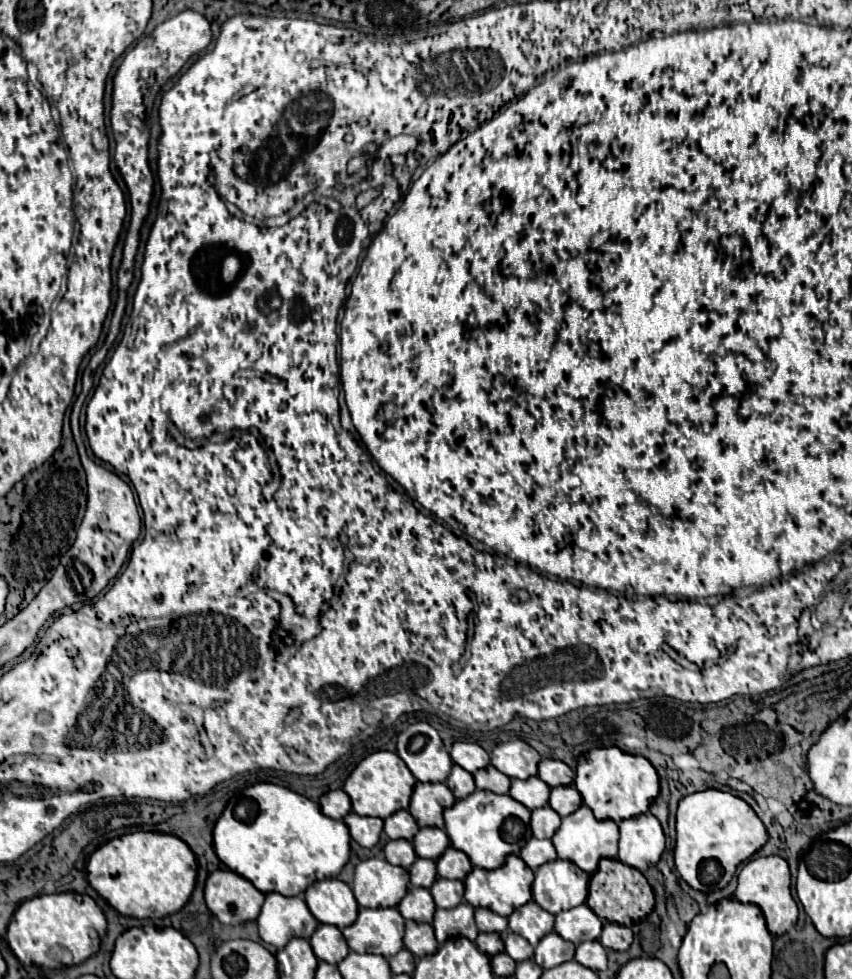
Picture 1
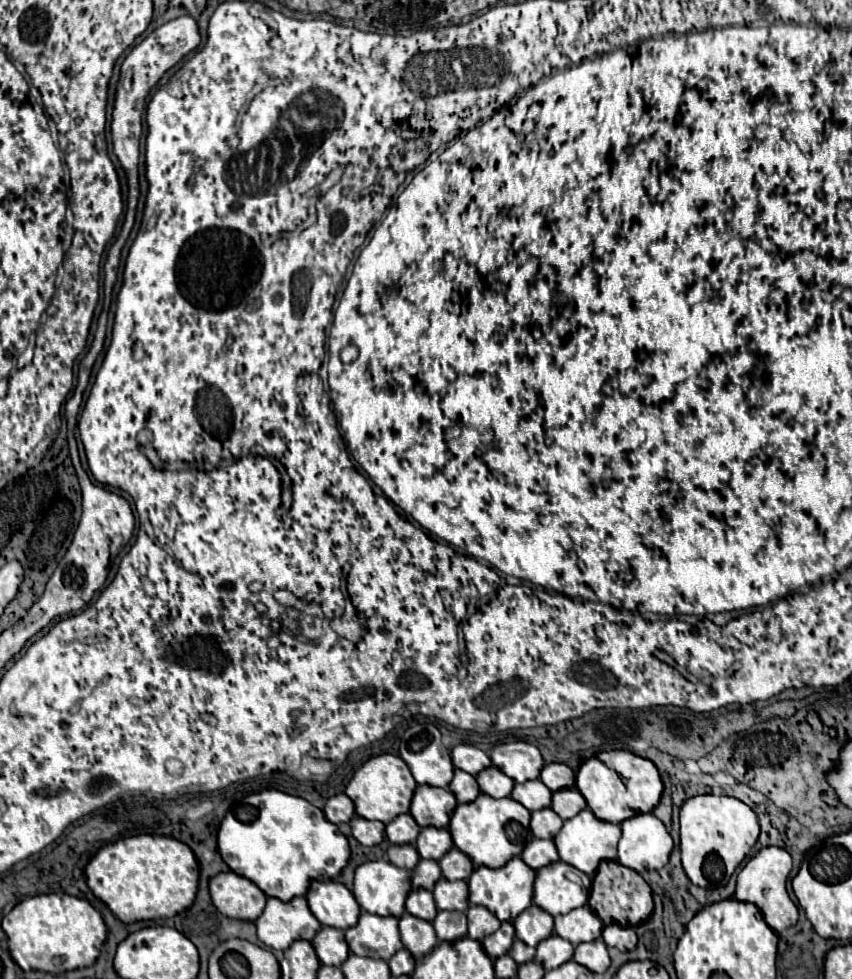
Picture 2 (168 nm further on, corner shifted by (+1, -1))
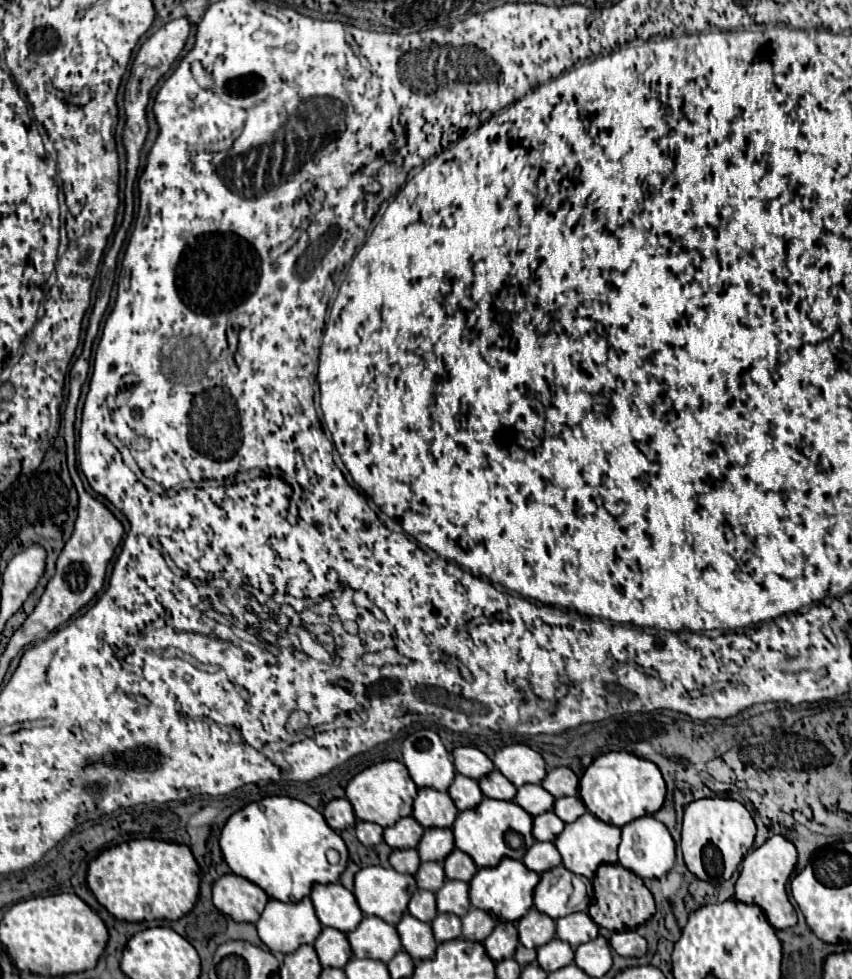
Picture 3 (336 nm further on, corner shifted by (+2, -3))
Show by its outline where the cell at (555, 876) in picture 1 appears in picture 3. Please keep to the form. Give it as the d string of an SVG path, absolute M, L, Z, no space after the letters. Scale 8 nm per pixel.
M558 865L556 869L546 871L534 889L536 909L550 915L552 919L566 917L574 911L584 911L586 907L582 907L582 905L578 905L574 909L568 907L568 899L572 895L572 877L574 877L574 873L568 871L564 865Z

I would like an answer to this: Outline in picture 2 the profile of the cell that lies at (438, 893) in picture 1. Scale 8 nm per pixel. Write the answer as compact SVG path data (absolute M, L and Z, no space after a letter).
M439 879L433 889L437 909L447 909L447 911L465 911L469 907L467 895L469 893L465 881Z

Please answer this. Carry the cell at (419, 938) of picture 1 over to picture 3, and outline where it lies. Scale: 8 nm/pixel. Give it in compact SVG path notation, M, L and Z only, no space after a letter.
M408 913L402 917L402 921L396 925L396 929L398 929L404 951L414 961L432 957L432 953L438 947L436 939L432 935L432 927L428 923L424 923L424 921L418 921L416 917L412 917Z

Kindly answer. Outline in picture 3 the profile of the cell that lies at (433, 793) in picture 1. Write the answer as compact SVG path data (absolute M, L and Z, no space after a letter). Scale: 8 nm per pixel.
M418 789L412 815L424 827L450 827L458 817L458 809L448 793Z

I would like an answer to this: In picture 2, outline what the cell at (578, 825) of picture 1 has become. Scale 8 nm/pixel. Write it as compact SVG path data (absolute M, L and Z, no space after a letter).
M587 807L587 809L579 811L573 819L567 819L553 841L559 851L561 861L577 867L579 871L583 871L587 875L593 875L601 861L613 861L617 857L619 839L621 839L621 825L599 821L593 815L593 811L589 811L589 807Z

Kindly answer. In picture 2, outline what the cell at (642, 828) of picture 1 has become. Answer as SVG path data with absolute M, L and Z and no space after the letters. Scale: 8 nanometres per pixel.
M643 813L621 823L621 841L617 861L637 873L663 869L673 849L673 839L665 825L653 815Z

